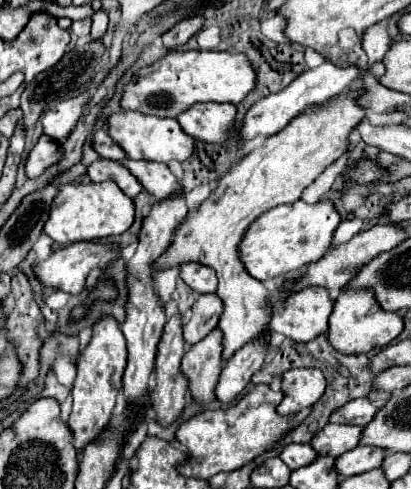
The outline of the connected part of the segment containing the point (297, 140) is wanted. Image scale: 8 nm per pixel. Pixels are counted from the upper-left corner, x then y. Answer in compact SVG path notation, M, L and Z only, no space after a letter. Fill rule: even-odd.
M351 88L341 96L335 96L313 110L305 110L293 118L279 134L267 138L263 148L251 150L233 170L229 170L221 180L217 190L203 202L195 216L185 218L175 234L175 246L167 250L159 268L171 268L183 262L199 262L211 266L217 272L219 288L217 294L223 298L225 312L219 320L223 330L223 358L231 358L249 340L255 340L261 332L267 330L267 302L269 290L247 274L241 258L239 244L245 236L245 230L267 210L285 204L297 202L303 190L315 182L315 178L331 166L339 156L349 148L349 134L363 120L365 108L359 104L359 88Z

